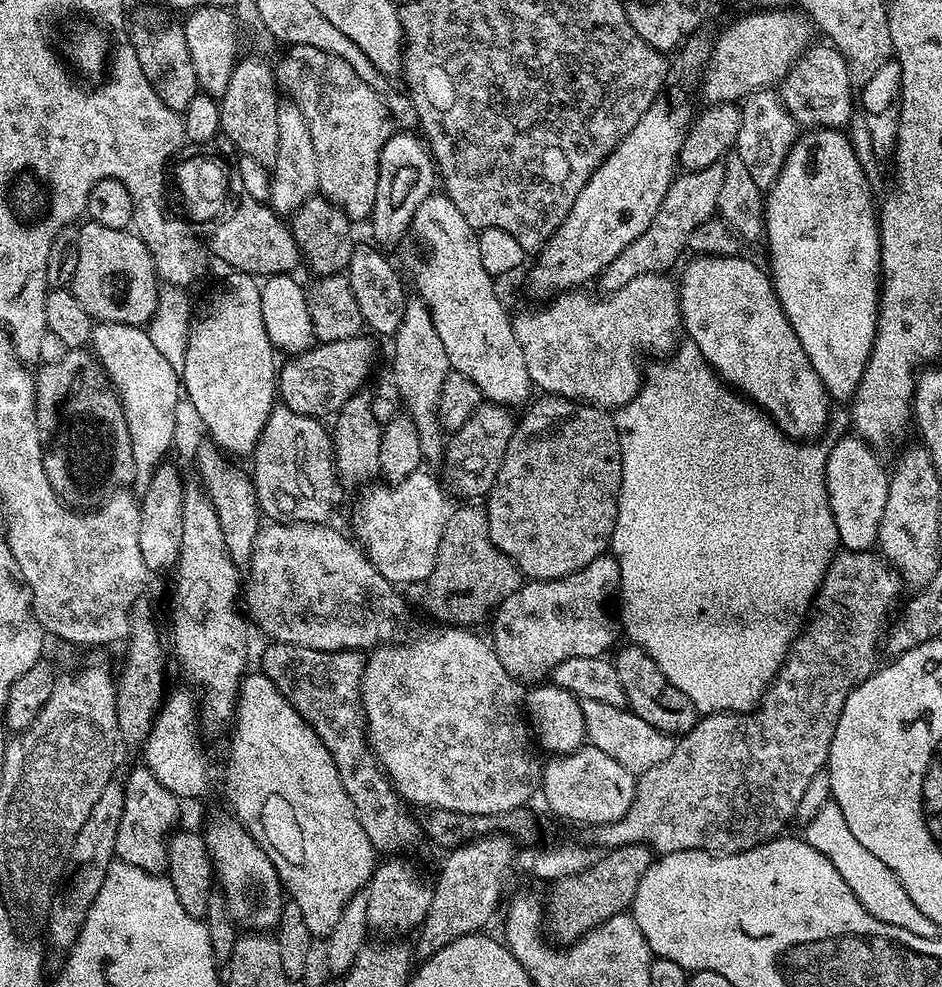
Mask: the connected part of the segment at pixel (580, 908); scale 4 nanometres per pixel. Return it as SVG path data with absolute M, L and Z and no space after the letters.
M627 844L603 854L581 874L563 877L551 885L548 900L546 896L546 932L553 941L564 946L573 944L590 929L631 909L634 894L638 894L638 886L654 862L652 849L645 844Z

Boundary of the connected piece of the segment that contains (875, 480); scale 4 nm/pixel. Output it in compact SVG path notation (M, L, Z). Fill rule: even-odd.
M849 434L829 447L824 467L828 505L838 526L840 545L847 552L867 552L877 545L878 528L889 493L889 473L873 451L875 449L867 441L855 434Z

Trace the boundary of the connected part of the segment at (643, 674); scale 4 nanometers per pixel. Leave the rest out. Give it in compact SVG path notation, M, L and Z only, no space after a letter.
M629 643L627 647L614 656L618 679L622 682L622 690L626 690L627 707L635 716L642 718L642 722L650 722L650 726L670 737L685 736L698 719L694 702L690 702L690 698L686 698L686 694L682 694L682 690L678 690L678 686L674 686L674 682L670 682L662 670L658 670L654 658L650 658L646 650L634 643Z

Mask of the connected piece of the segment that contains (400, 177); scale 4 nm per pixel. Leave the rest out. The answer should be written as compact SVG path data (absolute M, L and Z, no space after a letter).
M408 130L397 131L386 146L382 146L378 162L378 194L370 217L371 239L380 246L396 244L403 238L404 231L406 234L411 229L419 204L433 194L438 184L438 173L427 143L419 135L412 135L416 134Z

